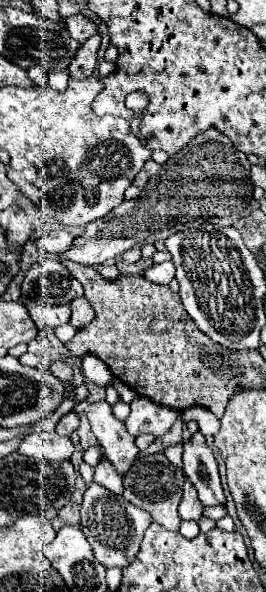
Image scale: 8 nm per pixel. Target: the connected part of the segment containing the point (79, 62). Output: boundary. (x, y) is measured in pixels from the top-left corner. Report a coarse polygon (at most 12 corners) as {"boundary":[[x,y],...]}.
{"boundary":[[94,34],[76,52],[68,74],[88,78],[96,68],[100,34]]}

